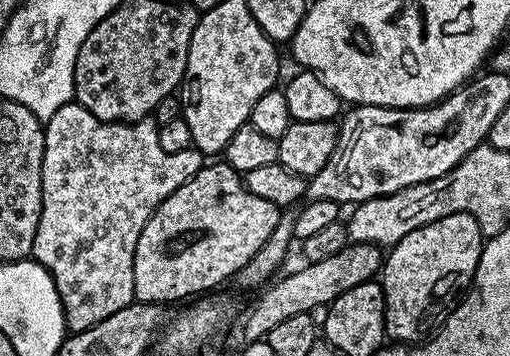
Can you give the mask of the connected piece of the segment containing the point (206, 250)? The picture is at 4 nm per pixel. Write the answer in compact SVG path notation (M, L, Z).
M215 161L212 167L199 167L195 176L189 181L185 181L185 185L181 185L181 189L177 189L169 197L165 197L165 201L161 201L161 205L149 217L149 221L145 221L145 229L141 229L141 237L137 237L137 253L133 257L133 289L135 290L135 301L160 303L164 305L172 305L178 299L190 300L192 297L199 297L202 291L211 291L218 283L230 280L237 272L241 270L246 263L251 260L253 253L257 253L257 249L261 249L261 245L265 245L265 241L271 239L273 229L277 229L277 225L281 221L280 208L274 207L269 201L265 201L265 197L257 197L253 193L249 193L246 182L241 178L240 172L233 170L226 161Z

